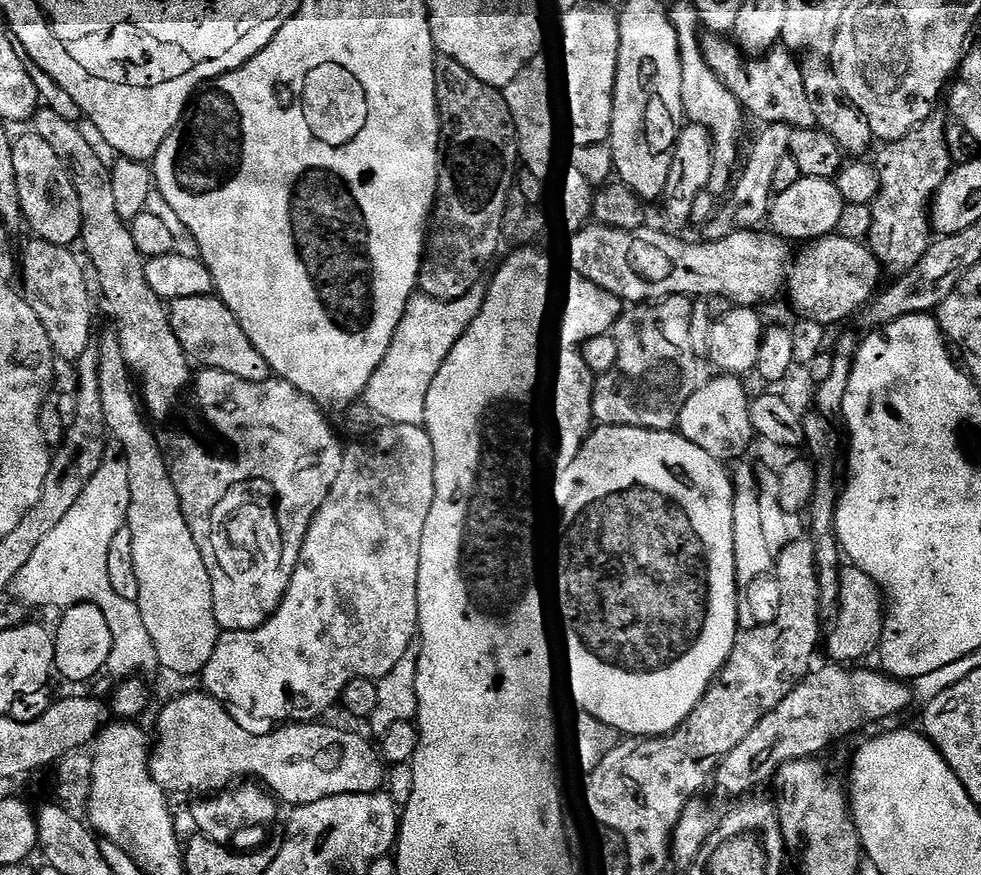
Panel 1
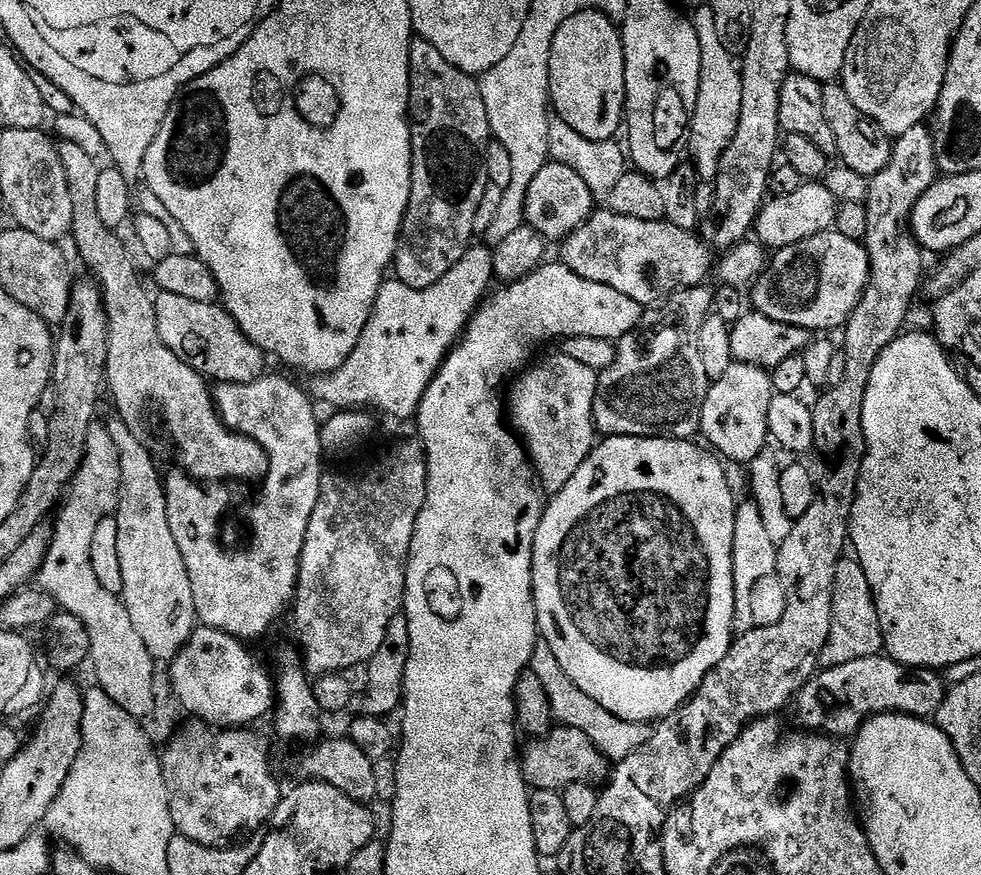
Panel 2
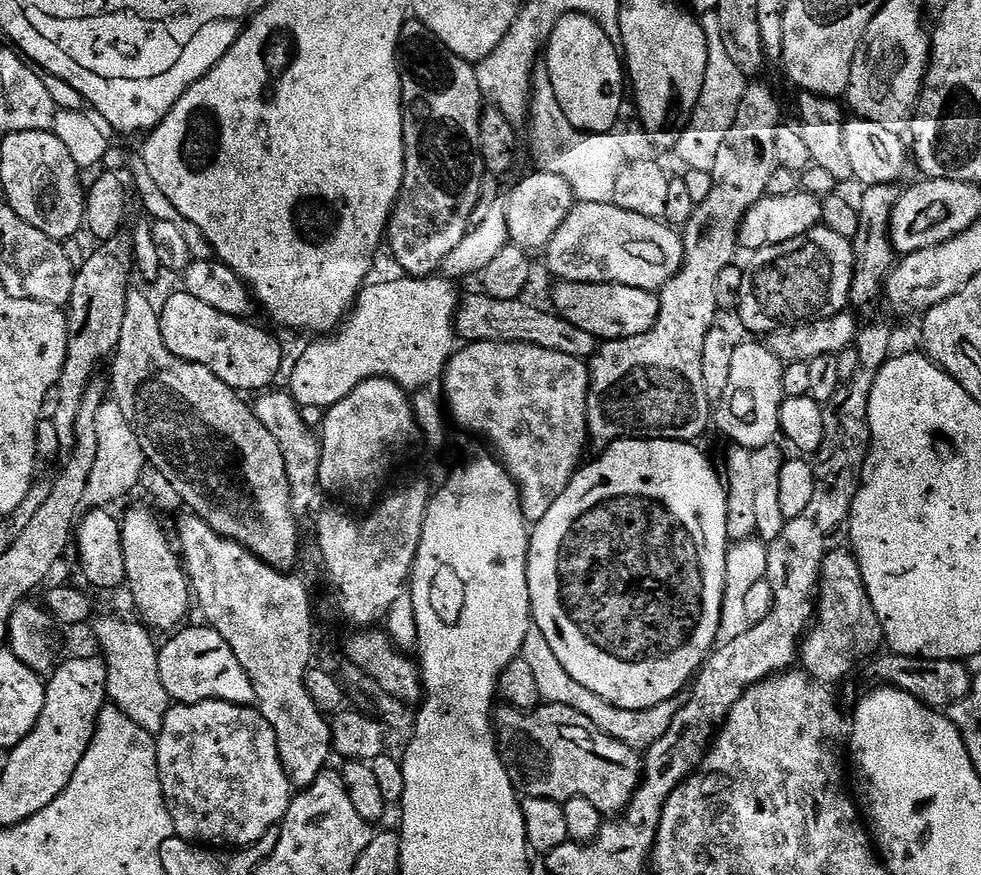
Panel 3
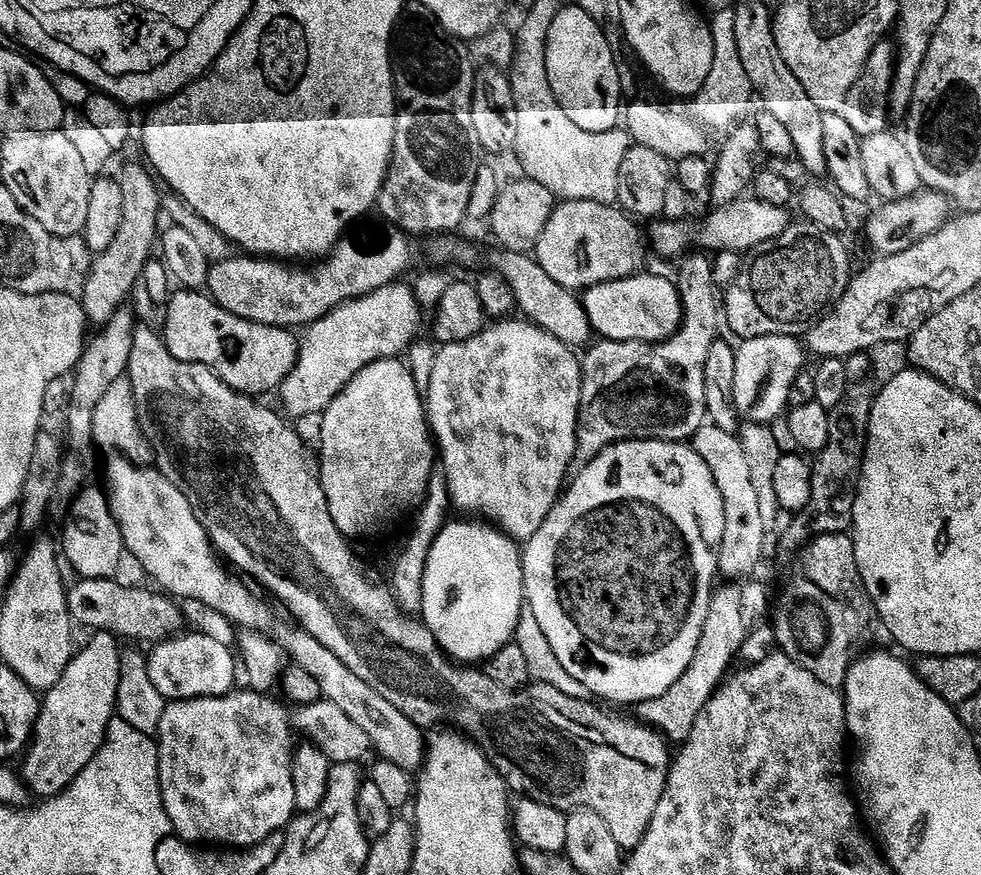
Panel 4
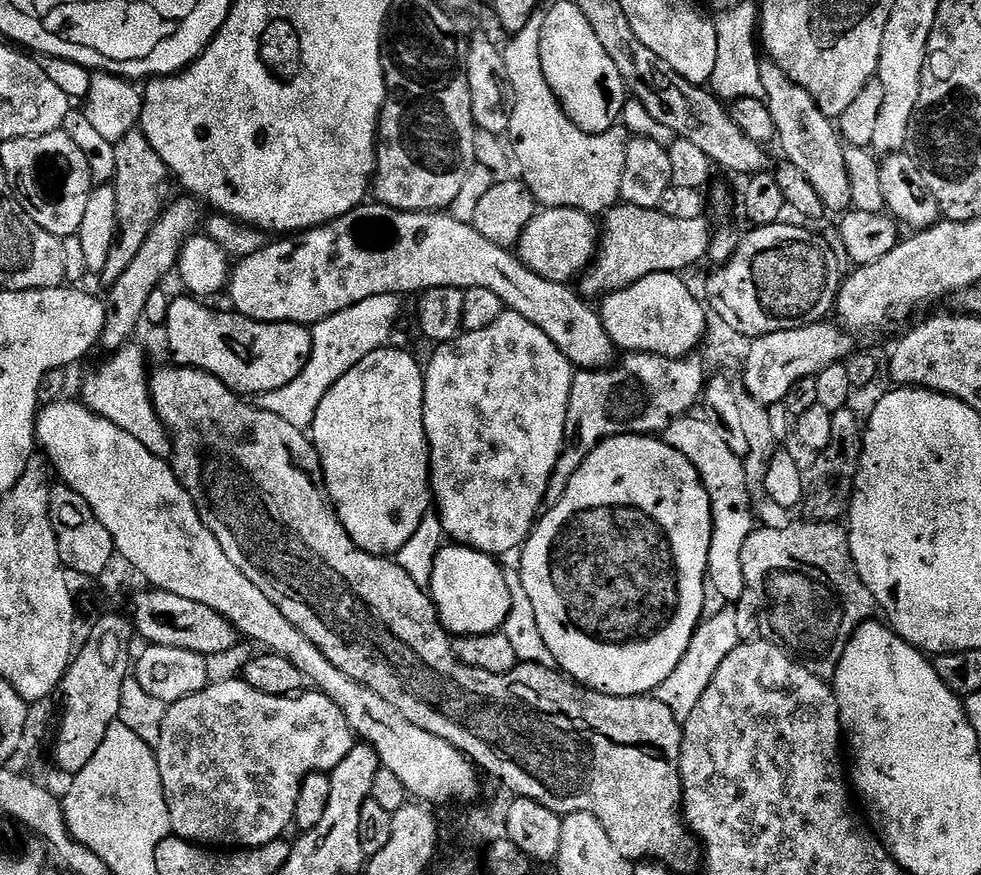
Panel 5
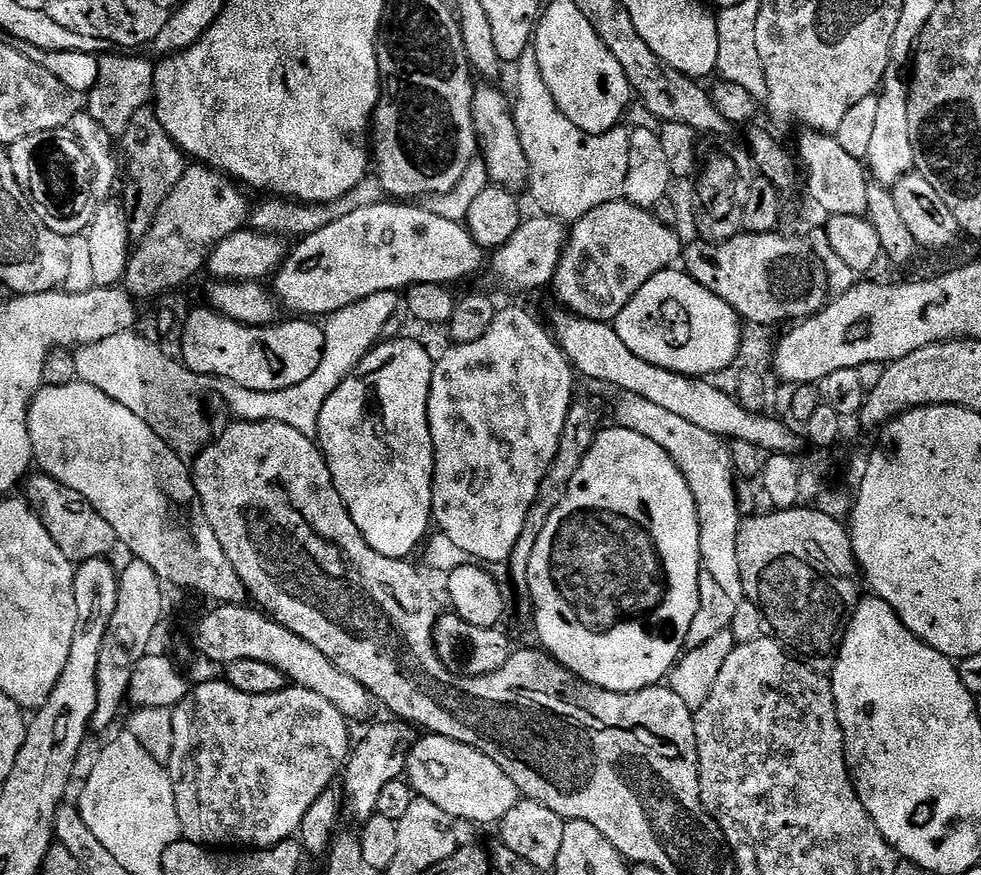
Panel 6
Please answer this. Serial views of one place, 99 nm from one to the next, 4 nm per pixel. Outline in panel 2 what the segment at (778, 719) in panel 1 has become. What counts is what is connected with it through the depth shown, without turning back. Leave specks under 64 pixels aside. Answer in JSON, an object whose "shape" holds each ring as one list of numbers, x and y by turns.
{"shape":[[887,654,870,658,854,658,854,662,846,662,846,666,834,666,817,671,816,675,796,693,796,716,800,719,799,727,804,730,824,733,837,738,852,738,860,731,868,719,881,712,901,712,907,716,921,718,935,717,942,706,946,680,939,671,931,668,911,668,902,662,892,659]]}

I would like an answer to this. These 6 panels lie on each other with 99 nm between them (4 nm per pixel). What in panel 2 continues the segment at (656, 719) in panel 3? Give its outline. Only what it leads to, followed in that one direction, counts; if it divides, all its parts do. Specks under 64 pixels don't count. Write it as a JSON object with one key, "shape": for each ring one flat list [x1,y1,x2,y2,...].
{"shape":[[543,638,537,639,534,646,530,671,538,674,538,679,545,687,546,694,549,695,553,717,565,728,582,730,582,734,590,738,592,745,604,755,605,760,609,762,624,760,630,754,634,754,638,746,646,746,646,742,652,737,653,725,651,723,636,724,632,720,618,718,610,714,610,710,598,706,598,702,590,698,590,694,578,690,578,686,574,686,566,670,562,670,558,658,554,658,554,650,550,650,550,646]]}

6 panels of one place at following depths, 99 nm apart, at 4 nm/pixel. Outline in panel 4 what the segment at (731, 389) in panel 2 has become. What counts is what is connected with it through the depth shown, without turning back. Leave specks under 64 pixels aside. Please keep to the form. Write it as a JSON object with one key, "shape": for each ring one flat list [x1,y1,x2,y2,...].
{"shape":[[759,336,743,341,735,351,737,365,732,398,736,411,747,422,775,425,775,420,780,415,781,419,789,407,790,386,794,386,794,378,805,371,805,345,794,336]]}

